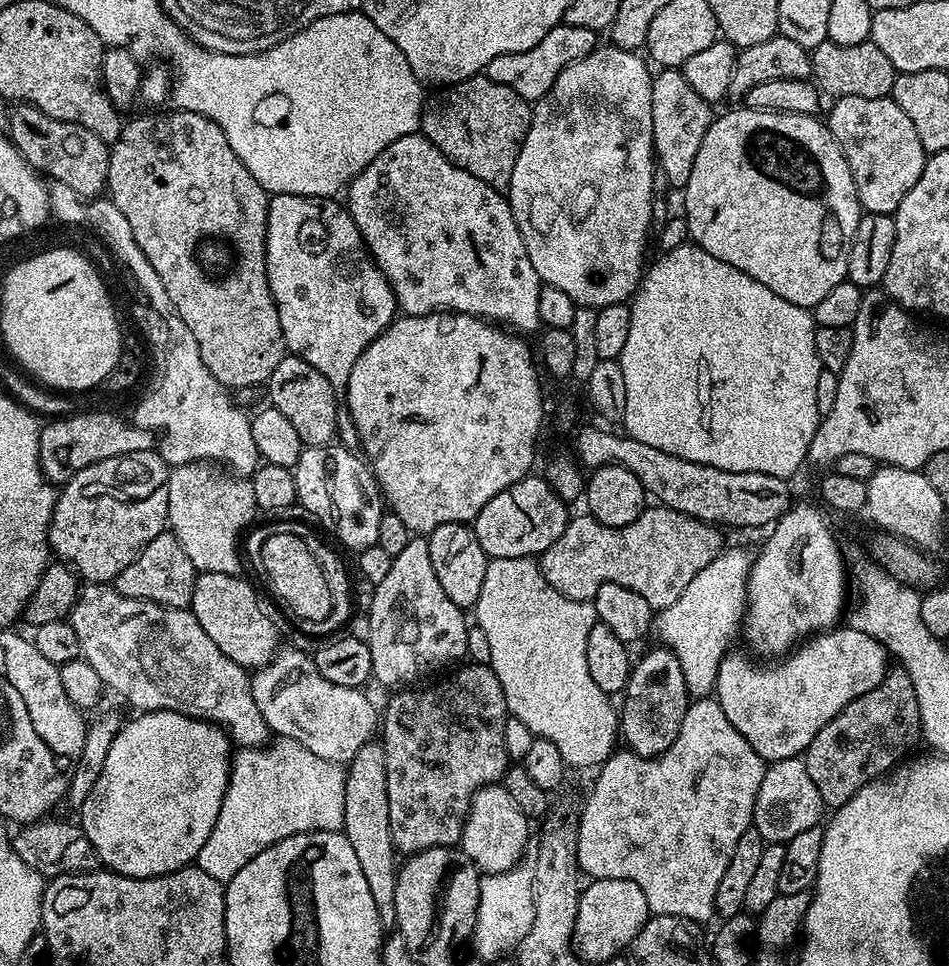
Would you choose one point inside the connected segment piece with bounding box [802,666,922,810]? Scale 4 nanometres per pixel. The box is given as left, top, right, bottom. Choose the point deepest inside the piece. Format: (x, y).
(866, 740)

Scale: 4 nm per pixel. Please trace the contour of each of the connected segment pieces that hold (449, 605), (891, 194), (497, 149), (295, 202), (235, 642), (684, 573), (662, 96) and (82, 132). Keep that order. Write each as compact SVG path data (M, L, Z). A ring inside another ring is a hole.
M411 537L401 554L393 557L390 573L386 574L380 584L375 585L372 608L368 616L368 645L371 648L373 679L392 688L391 690L411 685L416 682L414 680L418 676L424 676L467 655L468 621L464 618L463 609L455 606L443 593L430 561L429 546L425 537Z
M887 96L839 98L833 104L836 105L826 115L826 123L850 166L861 209L892 216L902 206L902 198L910 194L914 182L922 178L926 153L914 122L906 118L902 106Z
M487 74L471 76L457 84L440 86L436 92L427 97L424 108L420 112L420 132L442 150L442 154L450 162L454 162L462 170L474 174L474 178L482 178L491 188L507 193L510 178L514 174L514 162L518 162L518 154L522 150L522 142L530 130L533 105L522 98L522 94L514 94L510 86L502 86L502 82L494 82Z
M275 194L269 199L266 218L266 278L270 282L270 294L278 306L278 322L282 322L285 349L291 355L302 358L302 362L310 362L310 366L314 366L318 374L326 374L329 382L340 386L345 383L350 370L354 370L354 362L358 362L362 350L366 350L366 346L370 346L370 342L374 342L374 338L378 338L382 330L391 326L398 315L398 309L396 295L390 282L384 277L380 267L372 261L368 249L364 247L362 234L347 207L341 201L339 204L338 201L339 199L327 196L299 196L298 194Z
M199 573L194 582L190 610L194 618L198 618L198 626L206 630L214 646L218 646L226 658L238 662L238 666L246 670L255 670L274 659L281 641L275 622L264 613L255 590L244 579L243 575Z
M663 506L645 507L642 514L638 514L638 518L634 518L634 522L630 522L630 526L622 526L621 528L611 528L610 526L602 526L592 516L581 514L581 516L573 515L568 521L566 530L562 530L562 538L558 538L558 542L554 542L554 546L550 546L545 550L543 556L539 557L538 563L542 574L546 578L546 582L550 582L550 586L554 586L554 590L558 590L562 594L566 594L566 598L574 598L575 600L591 600L595 601L598 594L598 586L606 582L614 582L618 586L626 586L626 590L634 590L634 594L642 594L642 598L646 598L646 602L650 602L653 610L659 610L666 606L671 606L673 602L678 602L678 597L682 595L682 590L686 590L686 585L695 578L700 571L705 568L709 562L714 562L714 558L718 558L718 554L725 547L724 540L720 537L721 529L713 526L711 523L704 523L696 520L694 517L686 515L686 513L676 512L673 509Z
M660 68L652 78L652 147L654 160L666 174L669 189L682 190L690 182L698 146L714 119L713 109L690 87L680 68Z
M13 103L8 112L6 135L30 167L53 181L70 186L81 198L96 198L108 187L110 145L94 130L42 114L32 104Z

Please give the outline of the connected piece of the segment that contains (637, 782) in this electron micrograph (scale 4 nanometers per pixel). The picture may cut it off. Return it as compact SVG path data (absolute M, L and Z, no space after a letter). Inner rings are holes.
M715 698L693 699L686 710L686 718L682 718L682 730L678 730L678 738L674 738L674 746L670 746L670 750L666 750L661 756L650 757L639 756L627 750L616 750L599 766L596 785L593 786L588 801L583 801L580 826L576 829L576 863L581 873L598 880L626 878L635 882L642 894L646 894L649 913L677 916L693 922L713 919L716 910L714 894L718 894L718 882L722 882L722 874L726 874L726 866L730 866L730 857L734 855L734 845L738 838L742 838L744 831L752 827L754 802L758 798L758 786L762 786L765 767L766 762L754 750L754 746L750 746L750 742L746 742L746 738L742 738L742 734L734 730L730 718L726 718L722 706Z

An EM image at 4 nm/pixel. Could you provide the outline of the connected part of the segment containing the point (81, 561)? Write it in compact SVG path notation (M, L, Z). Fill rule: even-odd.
M159 451L151 452L135 452L134 454L122 454L114 458L102 458L102 462L94 462L94 466L86 466L82 470L75 472L68 483L59 489L56 497L56 505L54 506L54 514L52 521L48 527L48 543L50 552L57 561L63 562L80 577L81 581L91 582L93 584L107 584L115 581L118 574L122 574L122 570L126 570L126 566L130 566L130 562L134 562L134 558L138 558L141 550L150 542L154 542L154 538L158 538L158 534L165 531L168 522L168 474L170 465L162 459Z

